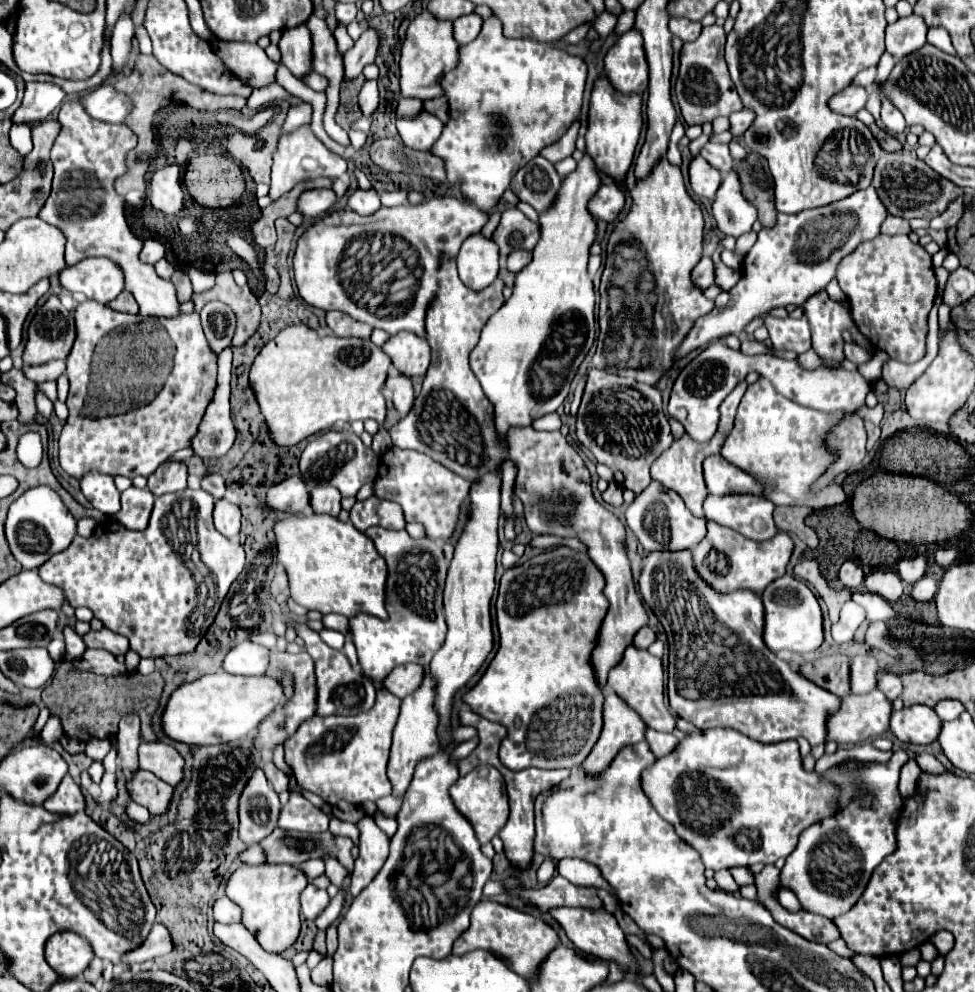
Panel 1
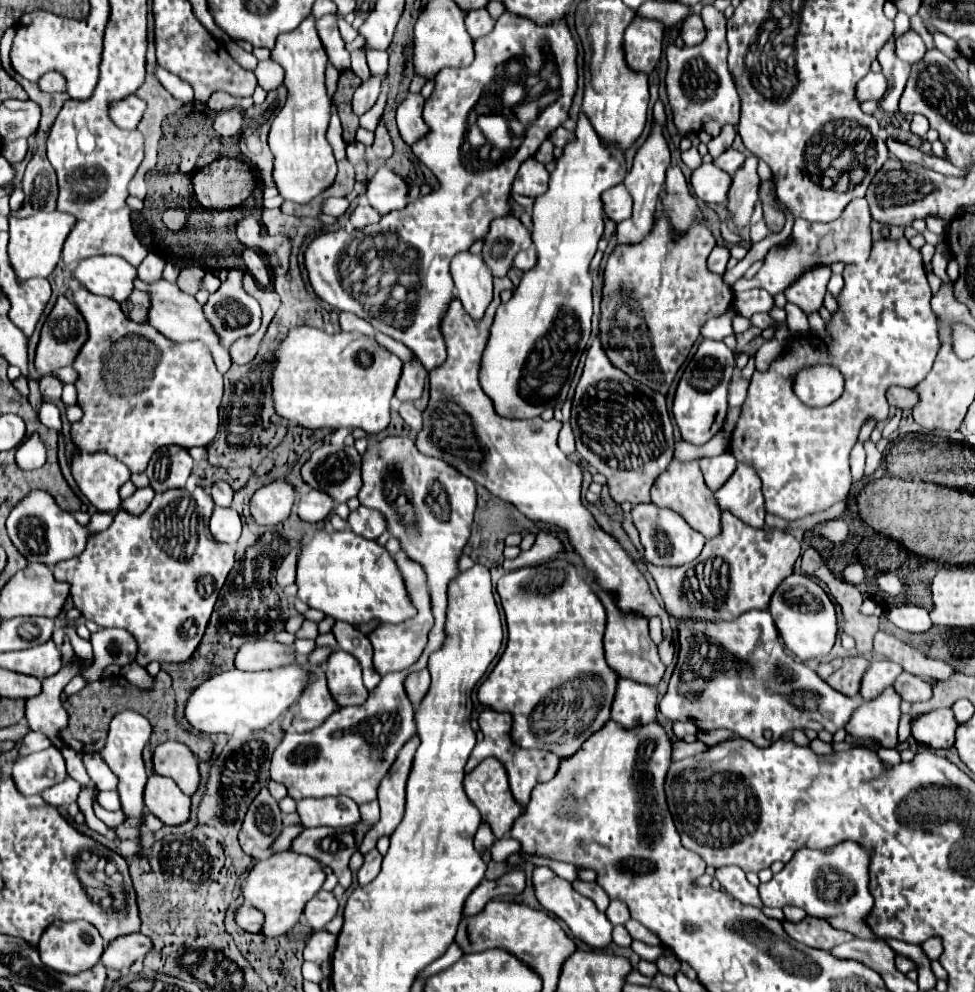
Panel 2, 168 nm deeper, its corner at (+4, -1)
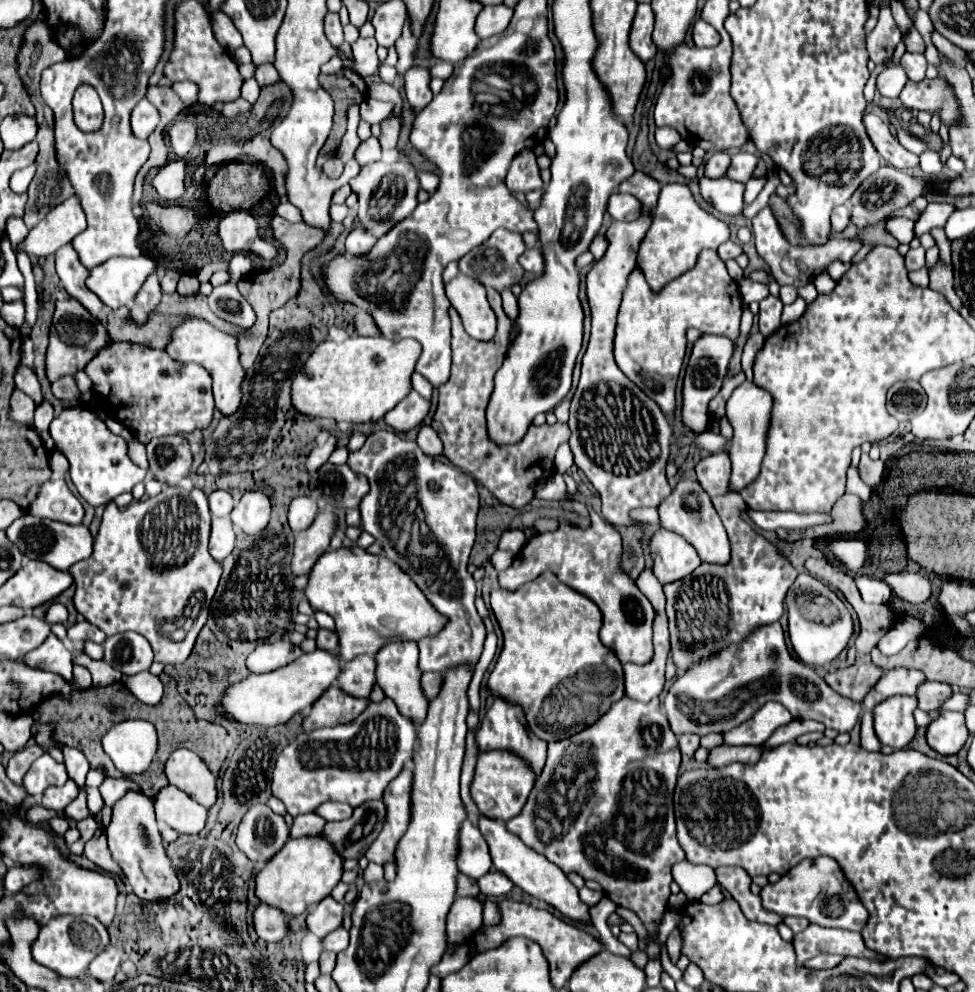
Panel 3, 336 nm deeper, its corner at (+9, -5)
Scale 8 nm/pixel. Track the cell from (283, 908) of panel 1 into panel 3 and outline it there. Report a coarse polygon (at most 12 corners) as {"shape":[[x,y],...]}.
{"shape":[[290,839],[256,875],[260,901],[300,915],[332,893],[344,857]]}

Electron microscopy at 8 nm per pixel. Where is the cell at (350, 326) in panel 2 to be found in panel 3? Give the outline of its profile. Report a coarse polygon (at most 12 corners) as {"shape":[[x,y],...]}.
{"shape":[[360,309],[354,329],[358,335],[378,337],[380,329],[368,311]]}

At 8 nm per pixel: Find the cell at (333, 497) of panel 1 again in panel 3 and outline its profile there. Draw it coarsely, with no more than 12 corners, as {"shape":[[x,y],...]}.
{"shape":[[296,497],[288,509],[294,533],[312,525],[318,505],[314,499]]}

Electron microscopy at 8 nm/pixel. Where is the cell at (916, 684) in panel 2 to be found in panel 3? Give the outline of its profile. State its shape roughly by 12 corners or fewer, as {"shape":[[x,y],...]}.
{"shape":[[948,683],[920,685],[922,711],[936,711],[952,697]]}

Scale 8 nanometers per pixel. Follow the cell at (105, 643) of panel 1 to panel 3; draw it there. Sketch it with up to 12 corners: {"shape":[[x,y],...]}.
{"shape":[[138,633],[104,641],[104,661],[124,675],[148,671],[150,643]]}

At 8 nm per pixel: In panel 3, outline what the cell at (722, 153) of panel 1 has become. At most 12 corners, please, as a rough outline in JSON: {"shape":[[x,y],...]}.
{"shape":[[732,155],[728,177],[740,183],[752,179],[758,157]]}

